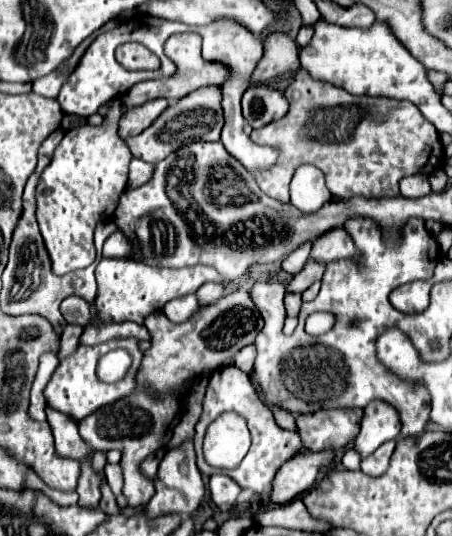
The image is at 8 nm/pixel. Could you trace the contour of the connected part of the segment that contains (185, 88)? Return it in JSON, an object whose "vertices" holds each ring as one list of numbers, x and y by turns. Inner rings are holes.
{"vertices":[[185,32,174,34,169,37,165,44,165,54,171,56,171,60,177,66,177,72,169,78,159,78,159,80,147,80,147,82,139,82,135,84,125,96,123,96,123,104,133,108,133,106,141,106,149,100,155,98,167,98,169,102,175,102,187,94,191,94,193,90,197,90,199,86,223,86,227,80,231,80,231,68,227,68,225,64,219,62,205,62,201,56,200,45,202,45,201,37,194,32]]}

